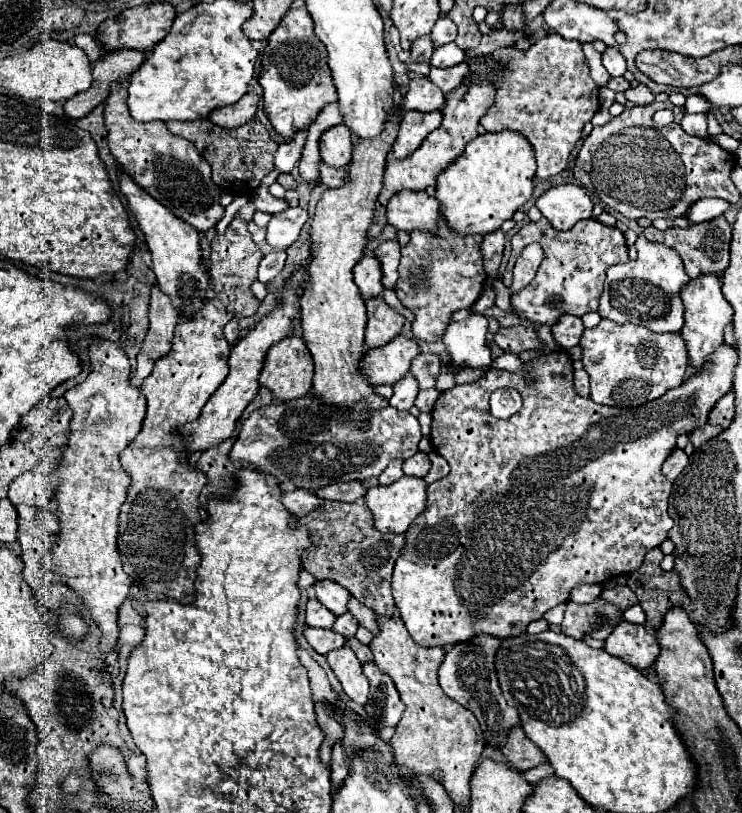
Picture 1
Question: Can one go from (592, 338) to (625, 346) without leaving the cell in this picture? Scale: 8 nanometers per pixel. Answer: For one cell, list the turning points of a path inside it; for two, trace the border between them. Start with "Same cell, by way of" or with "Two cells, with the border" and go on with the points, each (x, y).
Same cell, by way of (599, 336), (613, 359)

